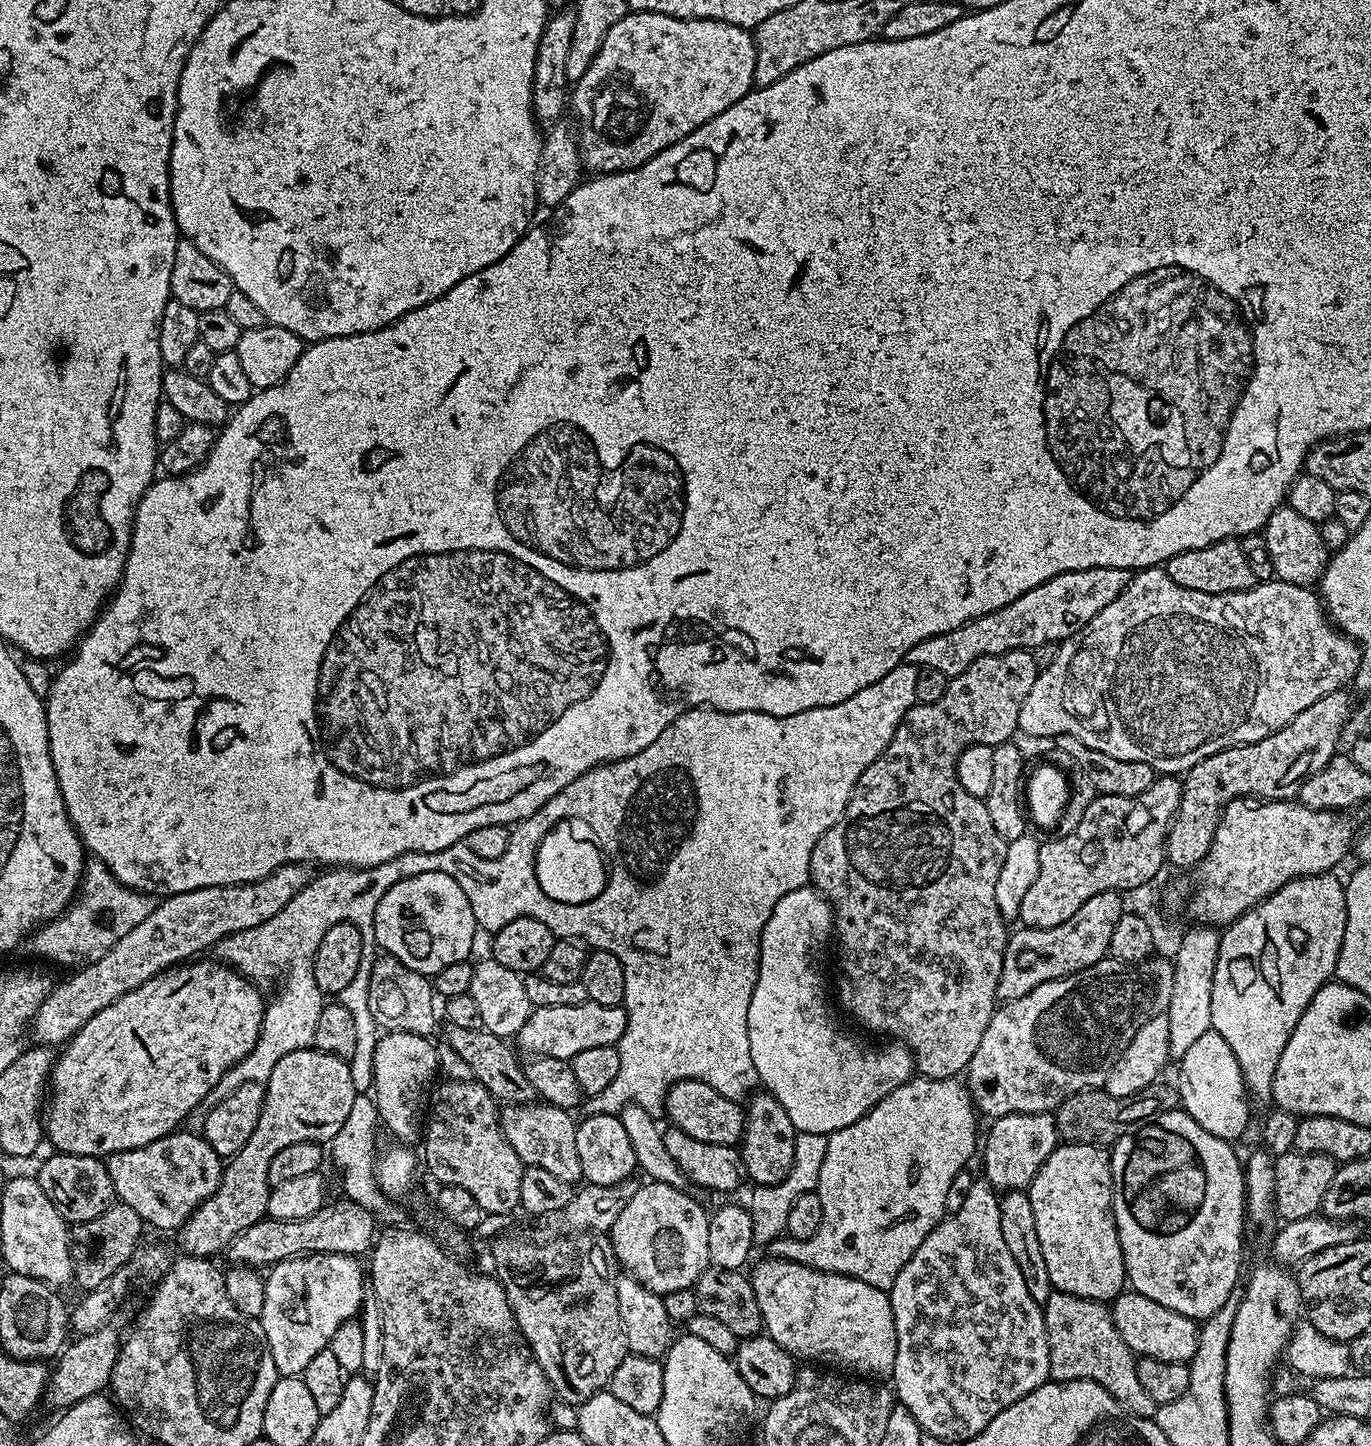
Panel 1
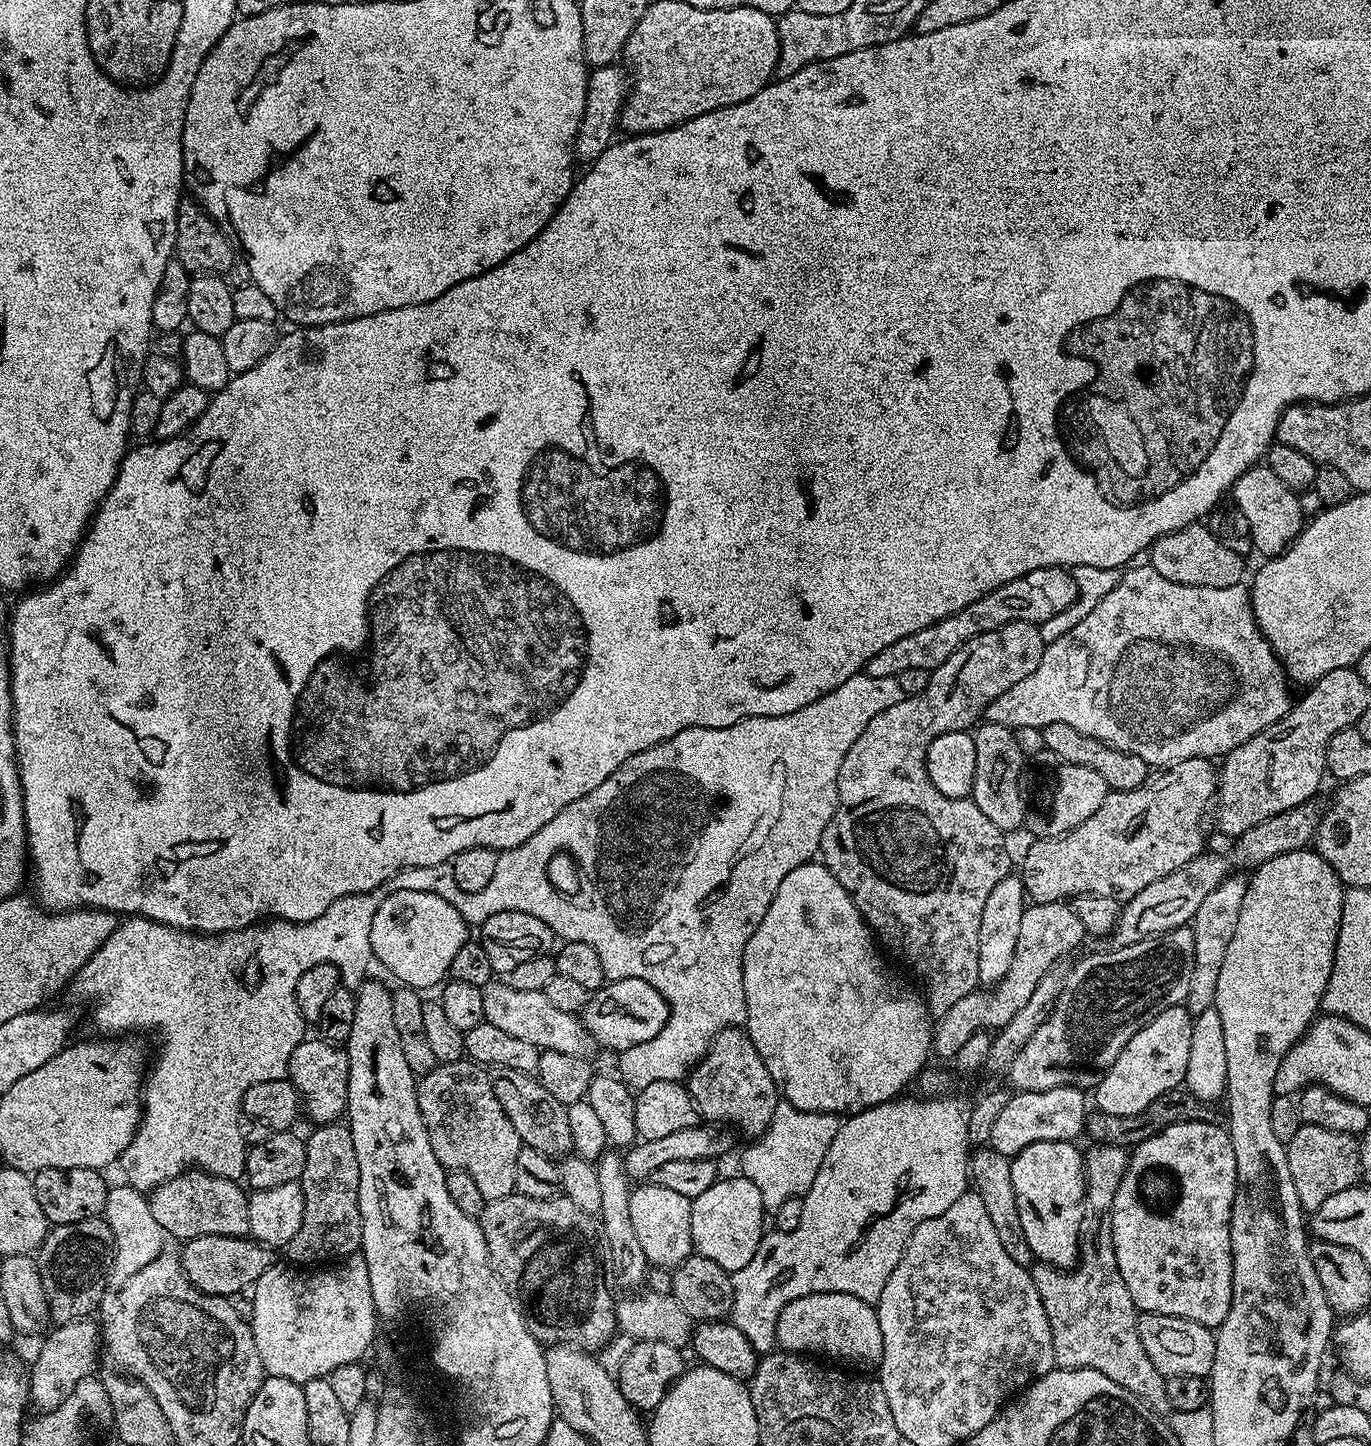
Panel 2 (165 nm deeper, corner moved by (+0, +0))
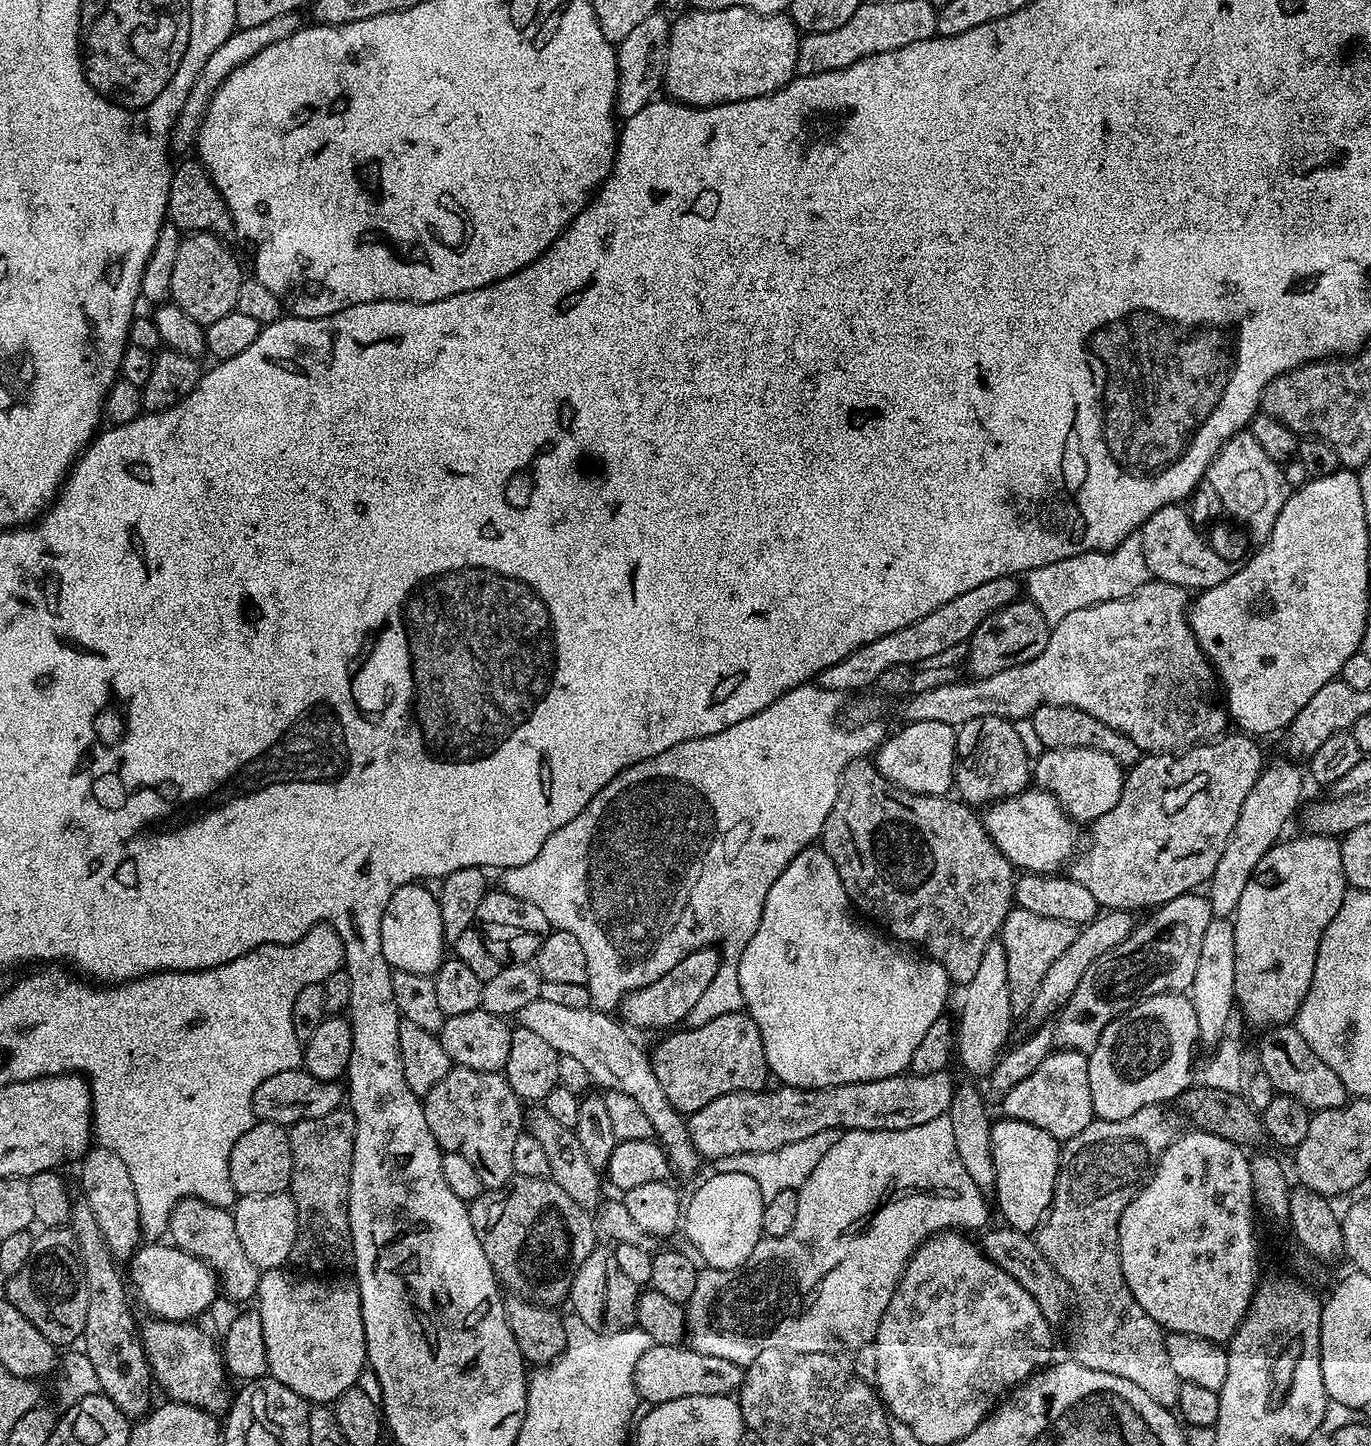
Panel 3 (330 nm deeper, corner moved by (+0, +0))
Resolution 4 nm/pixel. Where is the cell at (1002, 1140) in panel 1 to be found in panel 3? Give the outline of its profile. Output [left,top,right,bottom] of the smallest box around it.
[1002,1048,1094,1142]

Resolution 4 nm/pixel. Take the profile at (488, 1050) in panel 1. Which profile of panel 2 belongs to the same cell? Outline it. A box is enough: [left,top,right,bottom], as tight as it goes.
[492,1068,572,1158]

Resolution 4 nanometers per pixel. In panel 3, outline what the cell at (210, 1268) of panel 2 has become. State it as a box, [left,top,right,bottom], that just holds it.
[129,1242,219,1322]

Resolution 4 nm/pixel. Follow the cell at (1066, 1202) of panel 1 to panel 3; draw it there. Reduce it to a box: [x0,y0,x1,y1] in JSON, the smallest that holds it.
[990,1118,1061,1234]

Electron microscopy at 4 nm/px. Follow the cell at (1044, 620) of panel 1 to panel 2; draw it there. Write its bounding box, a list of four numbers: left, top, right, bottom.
[866,568,1076,678]

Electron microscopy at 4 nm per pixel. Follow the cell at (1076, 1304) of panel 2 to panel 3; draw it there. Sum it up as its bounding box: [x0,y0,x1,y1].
[1034,1104,1182,1410]

